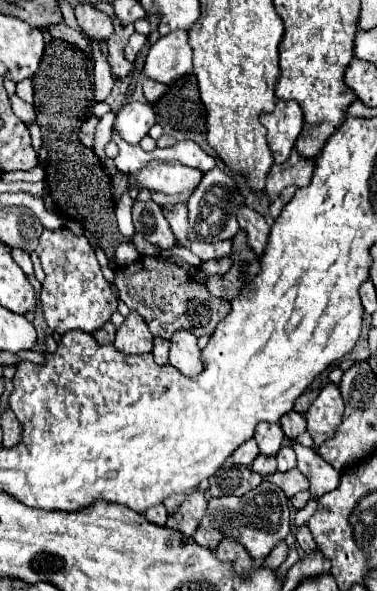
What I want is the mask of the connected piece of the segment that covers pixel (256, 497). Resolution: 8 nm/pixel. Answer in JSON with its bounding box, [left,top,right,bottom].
[193,479,289,559]

